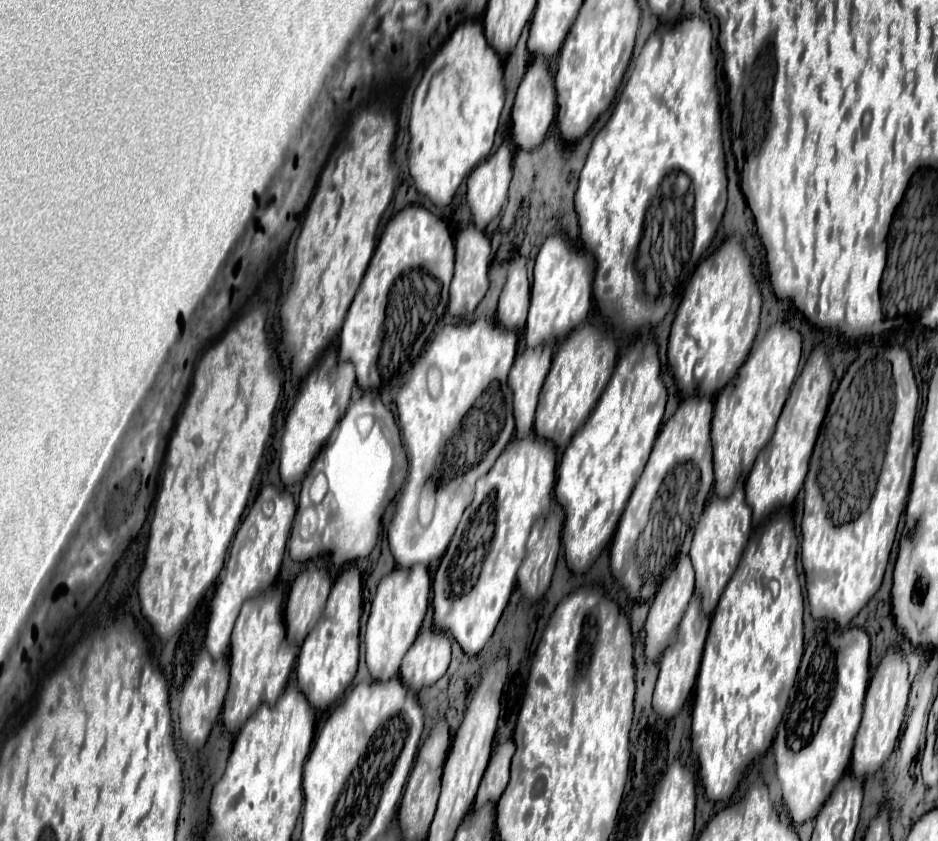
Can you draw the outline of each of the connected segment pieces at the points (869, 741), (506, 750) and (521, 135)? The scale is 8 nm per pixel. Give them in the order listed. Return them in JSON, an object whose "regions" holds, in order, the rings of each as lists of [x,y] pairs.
{"regions":[[[[888,647],[886,653],[882,655],[870,685],[868,693],[864,697],[864,717],[860,721],[860,729],[856,733],[854,741],[854,751],[852,751],[852,773],[856,777],[864,777],[868,773],[876,773],[880,765],[890,757],[894,751],[894,745],[900,737],[900,729],[904,723],[904,709],[906,709],[906,699],[910,691],[910,679],[908,679],[908,663],[902,651],[896,651],[894,647]]],[[[514,739],[496,743],[492,751],[492,761],[488,763],[488,769],[484,771],[484,777],[480,781],[480,789],[474,801],[474,807],[482,807],[486,801],[498,801],[504,787],[510,779],[510,759],[514,755]]],[[[534,57],[518,87],[516,103],[512,109],[512,137],[520,149],[534,149],[544,141],[546,131],[554,119],[554,105],[556,105],[556,93],[548,61],[540,61],[540,57]]]]}

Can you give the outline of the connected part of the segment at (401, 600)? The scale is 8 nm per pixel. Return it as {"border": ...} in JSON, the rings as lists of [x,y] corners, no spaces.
{"border":[[[414,565],[412,569],[396,567],[392,573],[380,579],[376,595],[372,599],[372,611],[364,633],[366,665],[374,679],[388,681],[392,677],[398,677],[400,661],[414,643],[420,625],[424,621],[428,599],[430,599],[430,575],[426,565]]]}

